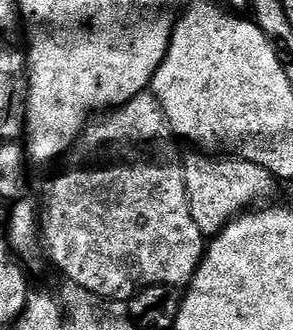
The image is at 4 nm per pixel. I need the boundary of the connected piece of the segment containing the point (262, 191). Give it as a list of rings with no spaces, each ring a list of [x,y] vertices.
[[[210,153],[194,154],[198,155],[187,154],[182,160],[184,189],[188,193],[188,209],[192,209],[192,221],[196,221],[196,229],[200,229],[204,237],[220,234],[233,219],[243,214],[244,209],[265,204],[269,200],[266,198],[274,191],[274,175],[252,161],[233,157],[215,158]]]

